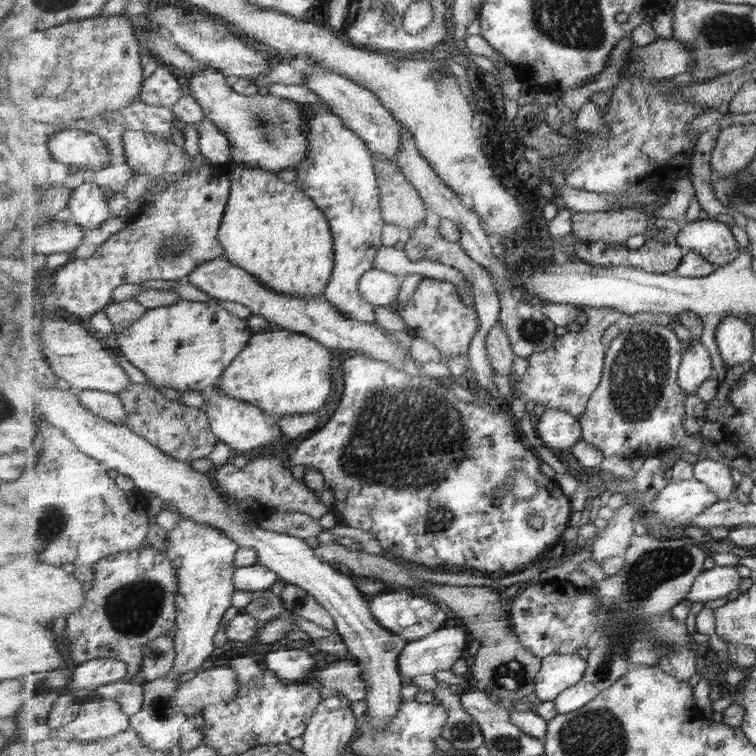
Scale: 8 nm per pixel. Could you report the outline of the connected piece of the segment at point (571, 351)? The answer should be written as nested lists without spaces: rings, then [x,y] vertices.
[[[583,308],[588,315],[586,324],[576,332],[567,331],[558,337],[553,348],[535,352],[527,358],[527,372],[513,379],[512,387],[522,400],[531,400],[534,404],[542,404],[546,409],[557,409],[569,412],[573,416],[581,416],[588,407],[593,393],[600,387],[606,365],[603,332],[619,323],[624,314],[615,308]]]

